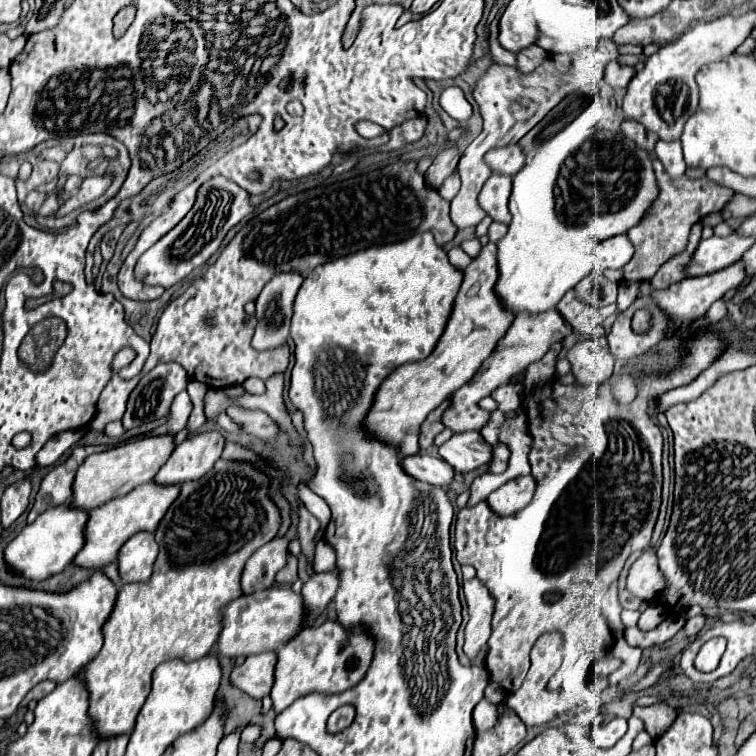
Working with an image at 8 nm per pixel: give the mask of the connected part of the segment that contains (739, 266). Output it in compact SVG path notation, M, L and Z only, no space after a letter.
M737 261L721 271L715 271L711 275L701 275L701 277L689 277L677 285L671 285L669 289L665 291L653 291L653 299L659 303L659 307L675 321L675 323L689 323L689 321L695 321L699 317L703 317L711 303L715 303L717 299L721 299L727 291L731 289L737 289L743 285L743 281L747 279L747 273L745 273L745 263L743 261Z

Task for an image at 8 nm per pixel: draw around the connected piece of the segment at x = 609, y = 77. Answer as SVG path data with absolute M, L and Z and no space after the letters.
M611 63L605 69L605 83L611 87L627 87L631 77L633 77L633 67L621 63Z

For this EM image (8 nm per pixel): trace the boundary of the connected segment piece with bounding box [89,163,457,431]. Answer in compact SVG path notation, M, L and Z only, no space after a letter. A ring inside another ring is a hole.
M413 163L397 173L373 171L357 175L291 195L271 205L241 227L241 231L223 247L217 263L203 273L201 281L193 281L181 297L165 307L153 333L151 355L143 371L131 381L119 381L117 375L111 377L99 397L97 415L89 427L103 431L107 423L119 421L125 413L129 393L157 363L175 361L187 369L191 379L201 381L211 389L243 383L249 377L267 381L275 373L285 373L289 365L289 345L265 353L255 351L251 347L255 323L247 317L243 305L257 299L263 285L277 273L297 271L305 277L317 265L347 253L371 245L403 241L425 231L433 233L437 245L445 245L455 237L457 227L449 219L449 201L427 185Z

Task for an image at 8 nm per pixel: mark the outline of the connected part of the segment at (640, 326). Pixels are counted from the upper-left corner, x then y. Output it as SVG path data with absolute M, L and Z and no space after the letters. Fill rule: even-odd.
M637 309L637 313L633 315L633 323L631 323L635 333L647 333L651 329L651 313L647 309Z

